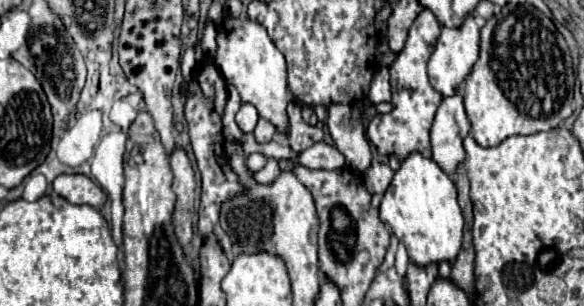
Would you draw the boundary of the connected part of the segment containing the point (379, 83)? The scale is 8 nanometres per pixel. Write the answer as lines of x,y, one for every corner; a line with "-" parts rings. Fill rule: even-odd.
382,67
370,83
368,99
372,103
382,103
382,101
390,101
390,97
392,93
390,93
390,83
388,83
388,67

